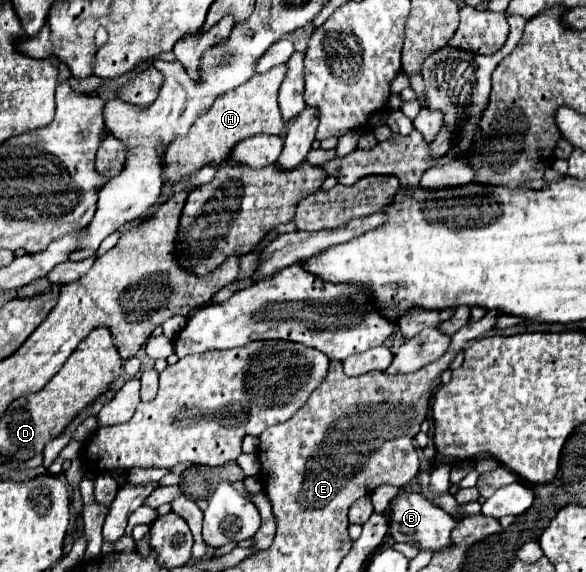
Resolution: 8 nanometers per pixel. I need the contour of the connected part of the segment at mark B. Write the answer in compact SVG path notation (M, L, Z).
M400 492L390 502L390 534L396 542L418 544L418 550L428 550L436 554L446 546L450 546L450 532L454 530L454 526L456 520L448 512L430 504L422 494Z

